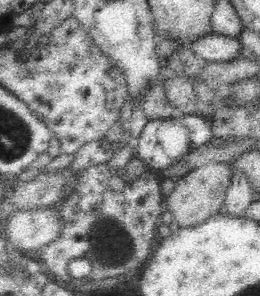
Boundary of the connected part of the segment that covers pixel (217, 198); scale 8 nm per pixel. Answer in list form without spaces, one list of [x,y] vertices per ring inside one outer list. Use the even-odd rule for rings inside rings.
[[[211,162],[203,166],[197,166],[187,172],[183,178],[175,183],[173,192],[165,196],[165,210],[173,214],[173,222],[177,222],[181,228],[197,226],[205,222],[210,216],[224,211],[224,201],[231,182],[232,167],[224,162]]]

